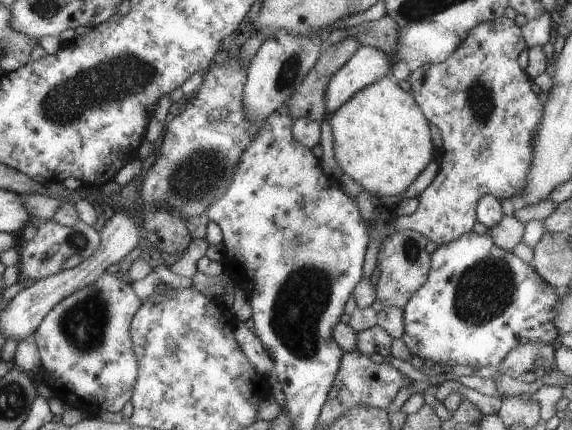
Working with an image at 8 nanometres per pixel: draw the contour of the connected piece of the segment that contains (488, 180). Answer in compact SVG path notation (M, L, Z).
M501 16L495 20L489 20L488 22L481 22L473 27L468 35L464 38L463 42L455 48L453 53L443 62L440 63L423 63L422 65L411 67L409 78L407 78L407 84L413 96L415 97L416 103L420 105L421 112L424 113L425 118L437 127L437 130L441 132L441 140L443 141L443 147L440 150L441 160L439 160L438 169L436 174L431 180L431 183L421 192L416 198L419 204L412 214L409 216L398 216L395 215L391 219L389 230L393 228L395 232L399 230L413 230L419 232L433 242L433 246L441 245L443 243L451 242L465 234L465 232L471 231L473 224L476 220L476 206L477 200L485 194L494 196L498 201L505 198L511 199L513 202L517 202L521 196L521 190L525 188L525 180L528 179L529 164L531 164L533 154L533 138L537 134L541 124L541 116L544 115L541 110L541 102L537 100L537 96L531 92L531 82L527 78L526 72L523 72L519 66L517 66L517 54L521 50L525 50L525 42L523 42L523 36L521 36L521 27L515 24L514 19L509 19Z

